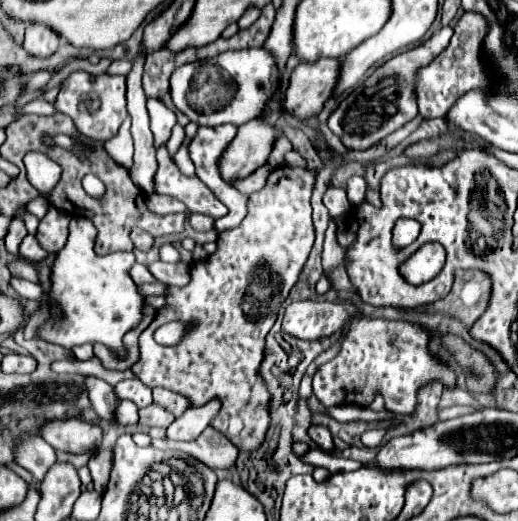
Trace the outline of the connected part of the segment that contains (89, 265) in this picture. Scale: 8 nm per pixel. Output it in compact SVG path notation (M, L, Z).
M73 218L71 226L69 226L69 240L63 246L61 252L57 252L53 270L51 270L51 304L55 310L61 312L59 320L49 318L45 326L41 326L39 336L47 342L59 344L67 350L71 350L73 346L79 344L105 344L109 350L119 351L122 349L123 358L126 355L123 346L123 337L129 328L137 326L137 320L141 318L141 304L143 304L143 296L137 292L137 286L133 284L133 280L129 278L129 268L135 262L135 255L133 252L113 252L107 256L97 256L93 246L95 246L95 236L97 230L93 228L93 222L87 218Z

